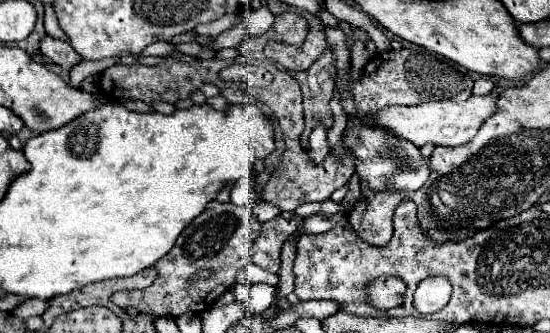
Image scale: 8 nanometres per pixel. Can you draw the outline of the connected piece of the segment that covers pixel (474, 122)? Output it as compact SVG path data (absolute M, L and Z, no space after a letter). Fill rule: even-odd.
M471 95L471 99L463 103L453 101L429 101L415 107L401 107L391 105L385 111L377 111L373 115L365 115L363 123L371 123L371 127L383 127L385 131L391 131L391 135L399 139L407 139L415 143L417 147L423 147L425 143L443 145L443 147L457 147L463 143L469 143L469 139L479 131L481 123L495 113L495 99L491 95Z

